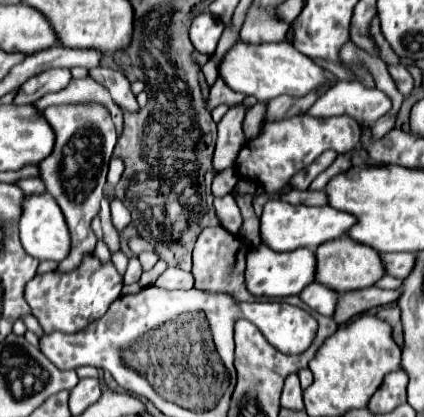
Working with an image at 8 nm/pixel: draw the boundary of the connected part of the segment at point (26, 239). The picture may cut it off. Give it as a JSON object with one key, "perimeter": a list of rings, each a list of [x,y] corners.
{"perimeter":[[[49,193],[43,195],[27,195],[25,197],[25,205],[23,205],[23,215],[19,221],[19,233],[21,233],[21,243],[23,249],[39,259],[39,261],[55,261],[61,263],[69,251],[71,251],[71,235],[69,235],[69,227],[65,223],[65,217],[57,205],[57,201],[53,201],[53,197]]]}

